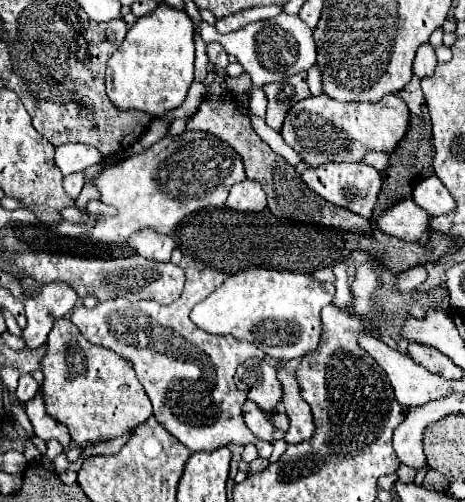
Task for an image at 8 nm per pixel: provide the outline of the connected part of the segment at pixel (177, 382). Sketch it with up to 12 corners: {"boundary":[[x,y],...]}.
{"boundary":[[188,267],[170,305],[110,299],[72,323],[134,367],[188,449],[272,443],[244,427],[232,379],[265,354],[190,309],[226,275]]}

